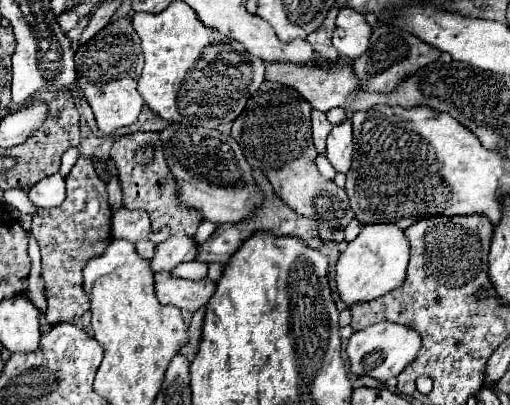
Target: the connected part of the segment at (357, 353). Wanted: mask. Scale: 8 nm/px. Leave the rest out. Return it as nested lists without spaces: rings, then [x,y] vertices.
[[[389,321],[371,325],[359,333],[353,333],[347,343],[347,357],[351,363],[351,371],[355,375],[369,375],[377,381],[387,381],[391,377],[397,377],[411,363],[411,359],[415,359],[419,343],[421,343],[419,335],[403,325]]]

